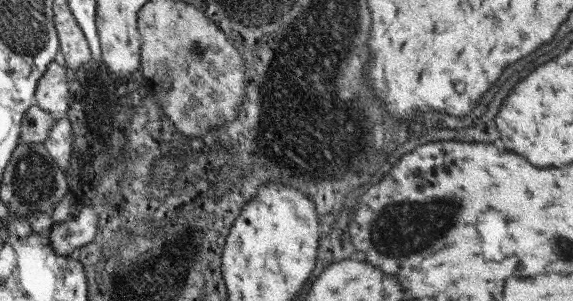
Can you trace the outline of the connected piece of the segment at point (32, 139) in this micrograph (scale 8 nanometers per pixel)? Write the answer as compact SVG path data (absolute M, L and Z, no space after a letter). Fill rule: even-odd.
M38 105L30 106L27 115L22 119L22 133L20 133L18 143L43 143L44 139L48 137L48 133L50 133L50 129L54 127L54 123L56 123L56 119L50 112Z

